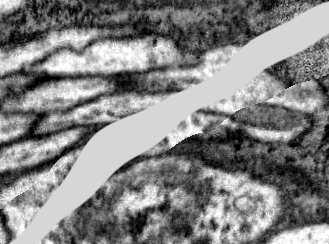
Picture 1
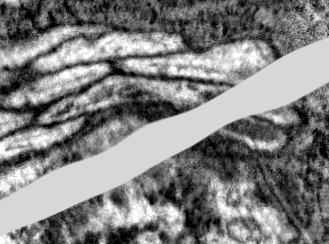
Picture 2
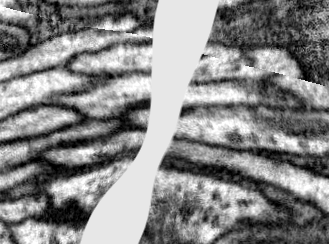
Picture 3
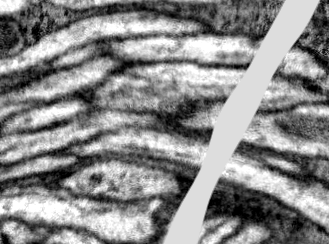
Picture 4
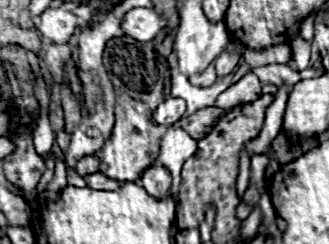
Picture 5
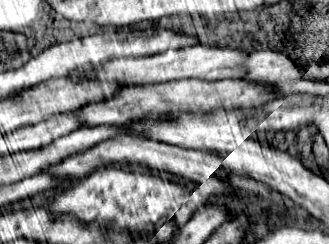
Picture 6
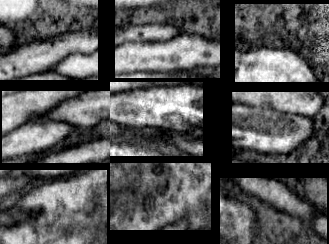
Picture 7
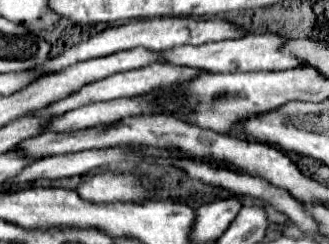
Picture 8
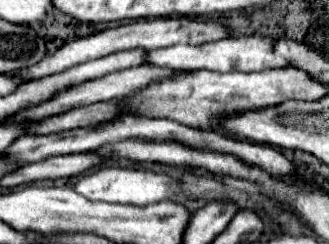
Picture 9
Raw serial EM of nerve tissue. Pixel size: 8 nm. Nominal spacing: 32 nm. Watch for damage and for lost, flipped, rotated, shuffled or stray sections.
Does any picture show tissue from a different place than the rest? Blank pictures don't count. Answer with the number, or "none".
5

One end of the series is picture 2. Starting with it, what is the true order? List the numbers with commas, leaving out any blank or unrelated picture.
2, 1, 7, 3, 6, 4, 9, 8

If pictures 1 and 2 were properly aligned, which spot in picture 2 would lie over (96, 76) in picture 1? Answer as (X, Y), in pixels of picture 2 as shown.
(107, 60)

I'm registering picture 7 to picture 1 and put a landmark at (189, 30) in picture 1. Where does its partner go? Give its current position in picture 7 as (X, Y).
(213, 29)

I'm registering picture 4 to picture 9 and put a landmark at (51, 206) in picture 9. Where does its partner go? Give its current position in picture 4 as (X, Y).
(37, 199)

